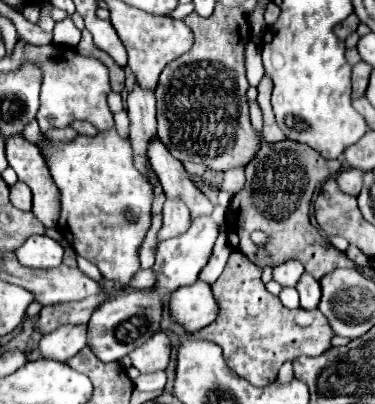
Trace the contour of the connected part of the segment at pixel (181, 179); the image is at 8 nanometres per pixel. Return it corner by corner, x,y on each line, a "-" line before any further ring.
158,136
148,146
148,158
152,162
156,176
160,178
166,198
182,198
186,202
186,206
190,208
192,220
200,214
212,212
214,206
208,200
208,196
192,180
188,180
188,174
186,174
182,162
176,160
168,152
168,148
164,148
164,144
158,140

